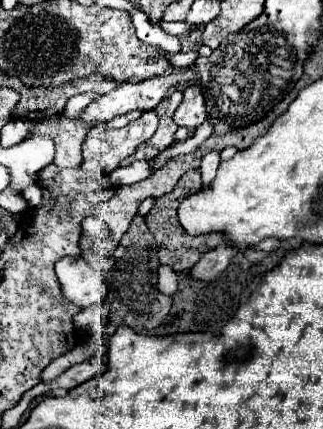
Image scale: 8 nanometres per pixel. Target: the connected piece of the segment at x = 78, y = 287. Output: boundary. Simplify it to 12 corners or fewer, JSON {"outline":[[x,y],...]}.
{"outline":[[83,256],[55,270],[63,296],[79,308],[105,300],[107,284]]}

